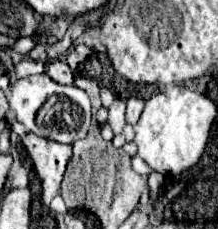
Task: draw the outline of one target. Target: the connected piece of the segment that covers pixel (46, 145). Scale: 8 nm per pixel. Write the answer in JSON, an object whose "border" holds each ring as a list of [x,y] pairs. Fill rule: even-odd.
{"border":[[[35,133],[23,135],[21,141],[33,159],[33,167],[41,179],[41,201],[44,205],[49,205],[51,199],[59,193],[65,165],[71,159],[71,145],[51,141]]]}

